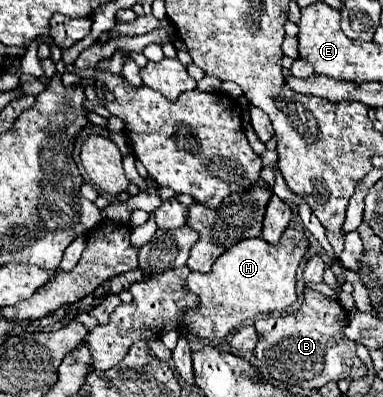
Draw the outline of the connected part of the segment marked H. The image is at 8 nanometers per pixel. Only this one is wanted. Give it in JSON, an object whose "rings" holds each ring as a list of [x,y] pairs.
{"rings":[[[288,227],[276,245],[270,245],[262,237],[252,237],[232,245],[226,253],[222,253],[216,263],[212,265],[210,273],[190,273],[188,289],[200,297],[196,309],[190,309],[182,321],[182,329],[194,333],[204,339],[224,339],[232,329],[240,327],[242,323],[254,319],[256,315],[270,315],[288,311],[296,301],[296,269],[304,255],[310,251],[308,237],[304,231]]]}

